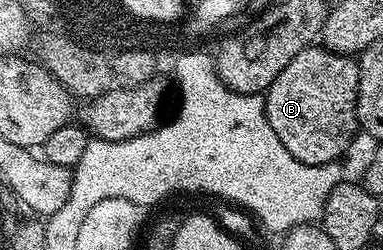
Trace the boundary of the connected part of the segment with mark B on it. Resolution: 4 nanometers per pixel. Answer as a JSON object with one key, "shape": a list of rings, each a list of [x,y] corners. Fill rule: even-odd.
{"shape":[[[307,51],[294,59],[286,70],[280,72],[265,91],[266,116],[268,125],[280,137],[280,145],[292,153],[304,165],[324,165],[338,163],[341,155],[350,147],[354,134],[359,134],[358,114],[356,113],[356,97],[358,96],[358,61],[349,55],[332,56],[326,52]]]}

